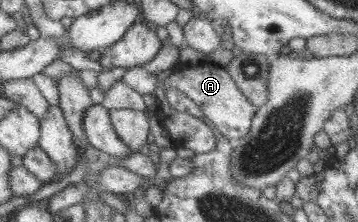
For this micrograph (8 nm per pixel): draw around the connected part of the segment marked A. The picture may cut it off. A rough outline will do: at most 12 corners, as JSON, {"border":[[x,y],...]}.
{"border":[[190,66],[159,82],[171,116],[168,90],[190,96],[232,142],[252,129],[258,108],[230,71]]}

